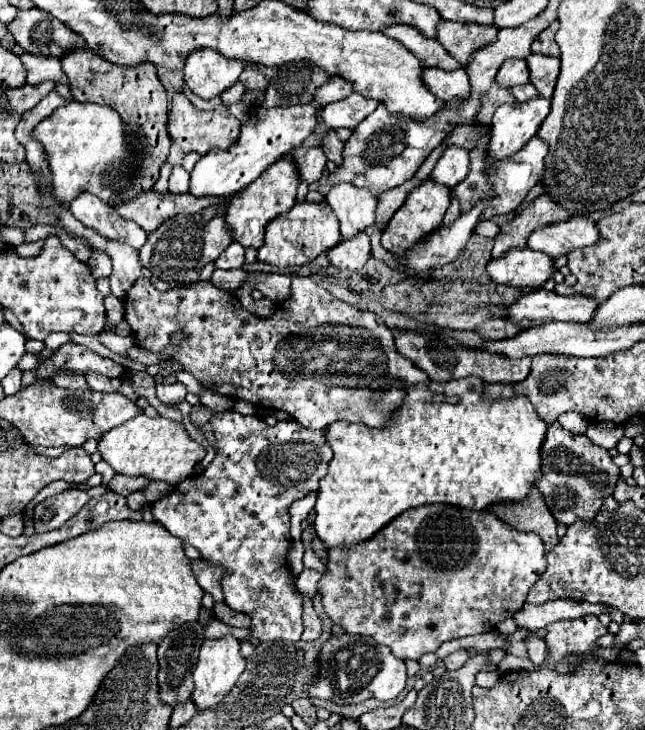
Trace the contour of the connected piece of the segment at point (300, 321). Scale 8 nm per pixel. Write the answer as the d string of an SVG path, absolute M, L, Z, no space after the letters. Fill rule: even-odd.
M140 277L124 299L126 315L124 319L134 331L134 339L138 347L162 351L170 345L170 335L176 331L186 331L190 339L178 345L180 353L176 361L180 365L168 365L160 371L162 377L174 373L178 367L190 371L198 381L202 381L208 389L228 395L234 399L244 399L254 405L262 405L262 409L280 409L290 413L302 427L310 431L320 431L332 421L352 421L364 423L368 427L384 427L392 411L400 407L404 401L404 389L394 383L396 379L406 379L408 383L424 383L428 375L414 367L406 357L402 357L394 347L392 331L382 323L376 313L354 309L336 297L332 297L326 289L316 285L310 277L292 277L292 295L282 301L272 317L256 317L246 311L238 297L226 291L220 291L210 281L198 281L192 287L174 287L170 291L158 291L150 279ZM314 305L338 305L340 307L340 323L308 323L312 317ZM384 389L380 401L370 397L370 391Z

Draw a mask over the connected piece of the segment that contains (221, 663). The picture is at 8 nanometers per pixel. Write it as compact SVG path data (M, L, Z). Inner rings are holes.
M226 635L220 639L206 639L200 647L200 655L198 655L196 669L194 669L192 701L196 703L198 711L218 705L220 699L224 699L224 695L232 689L232 685L236 683L236 679L244 671L244 665L246 665L246 659L240 653L240 641L236 637Z

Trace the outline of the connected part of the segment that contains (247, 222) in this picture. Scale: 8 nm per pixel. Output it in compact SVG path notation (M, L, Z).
M292 157L280 159L280 163L274 163L256 179L250 183L240 195L230 197L230 205L226 209L226 221L234 231L234 241L238 241L244 247L258 249L264 243L264 227L268 221L272 221L276 215L282 215L292 209L296 203L296 189L300 185L300 179L296 179L296 163L292 163Z

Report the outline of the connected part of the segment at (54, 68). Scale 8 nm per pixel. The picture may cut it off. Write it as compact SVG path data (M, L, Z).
M20 55L26 71L28 71L28 83L42 83L42 81L54 81L54 83L68 83L68 77L64 75L60 67L60 59L48 55Z

